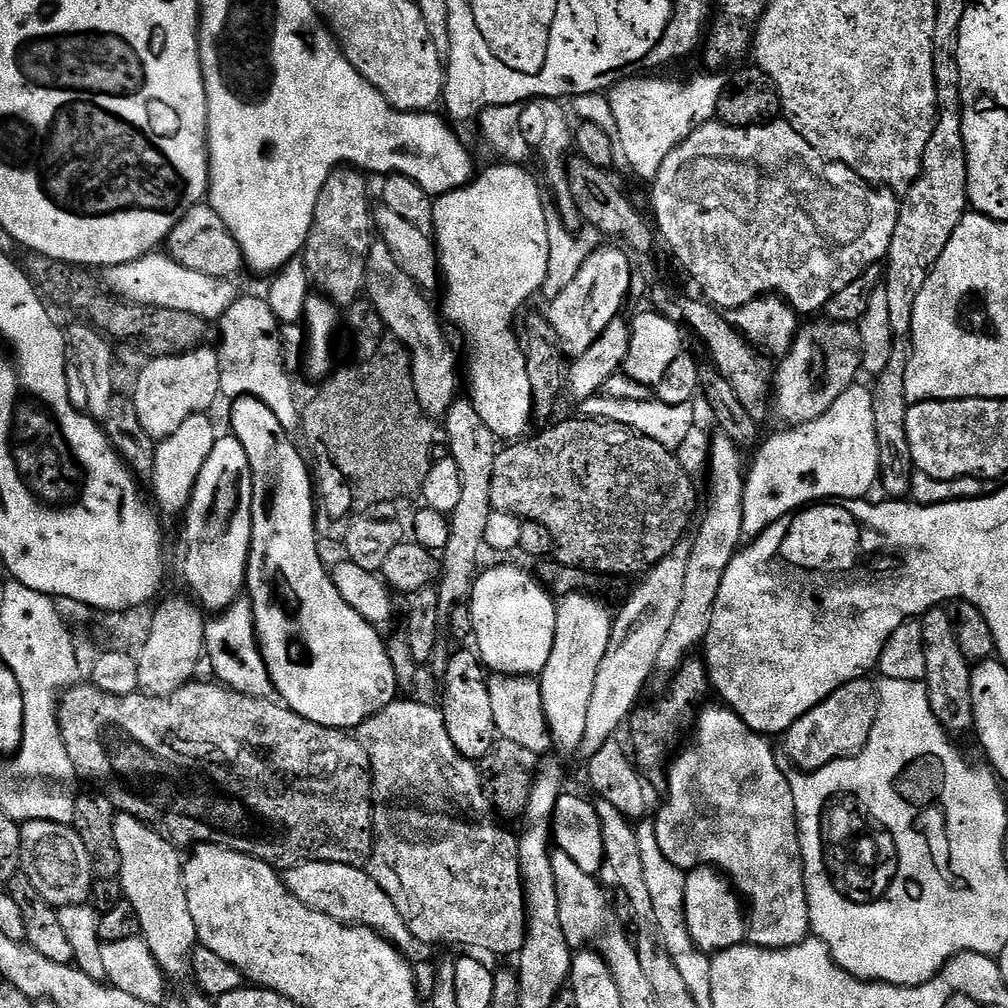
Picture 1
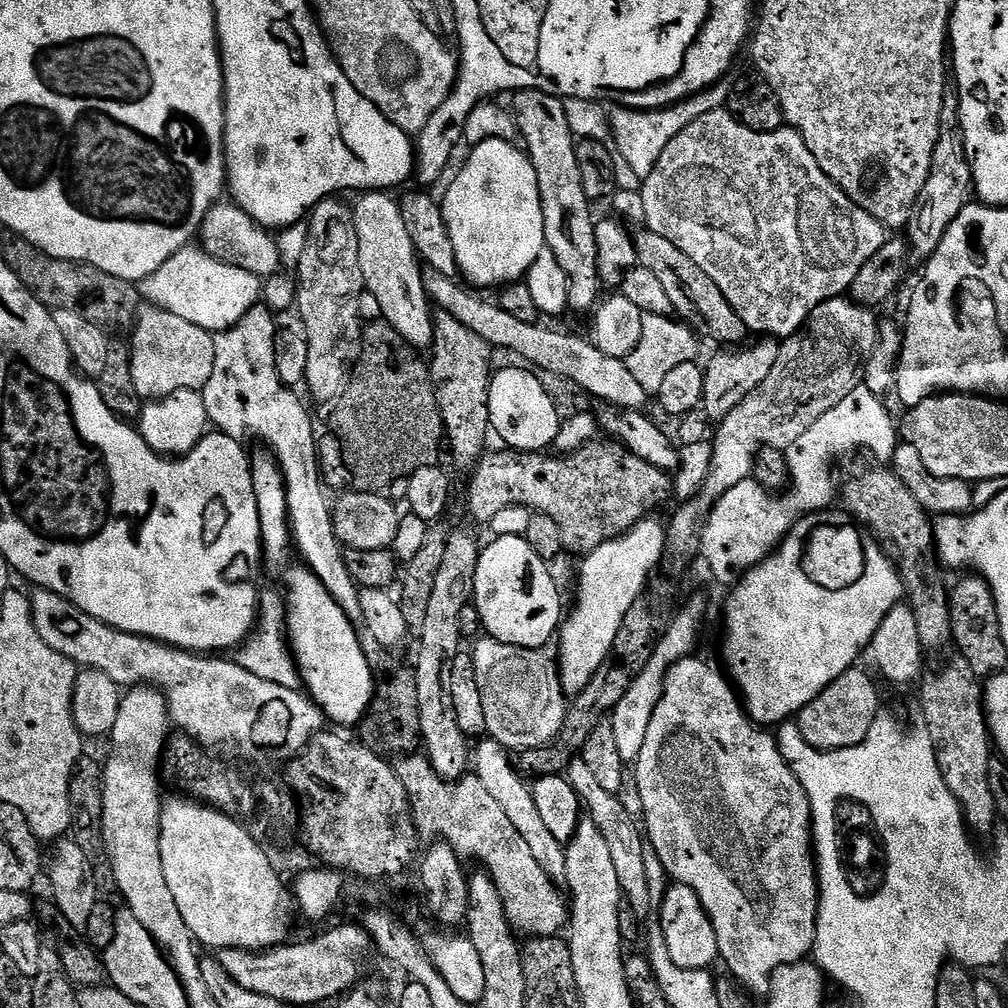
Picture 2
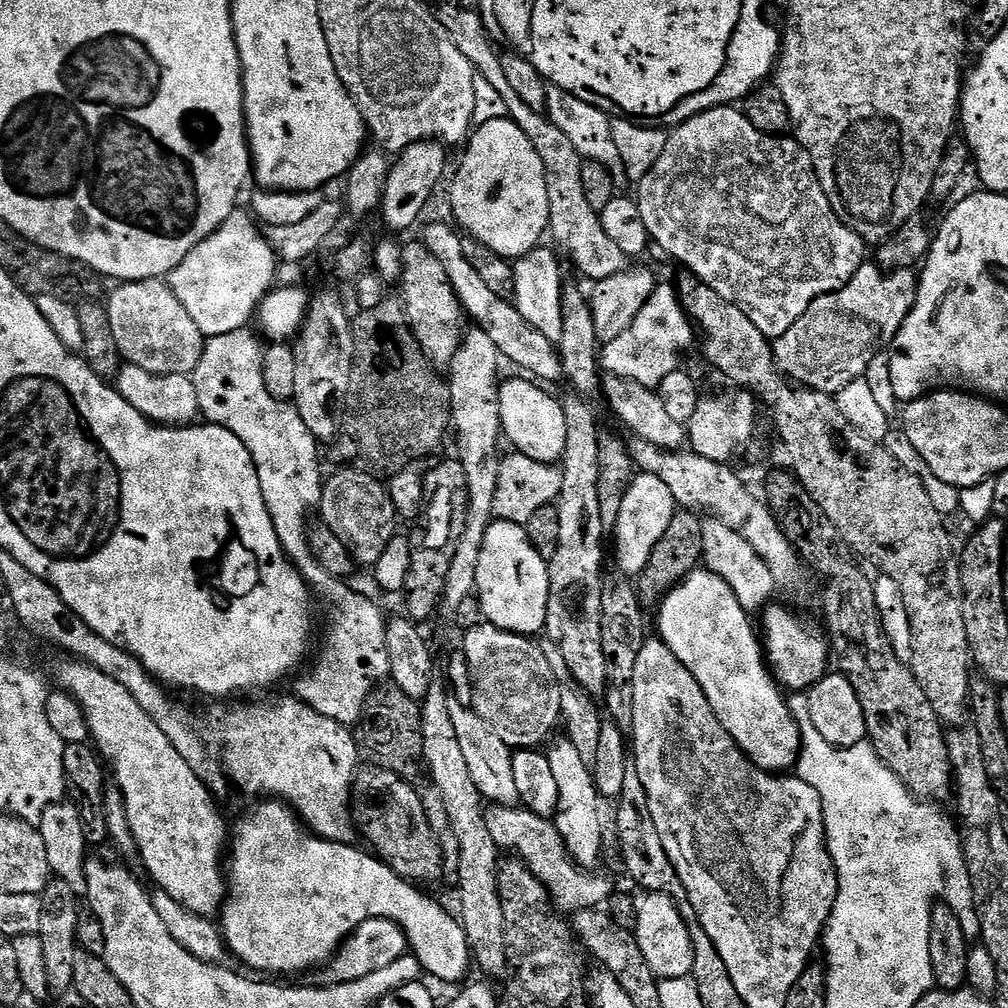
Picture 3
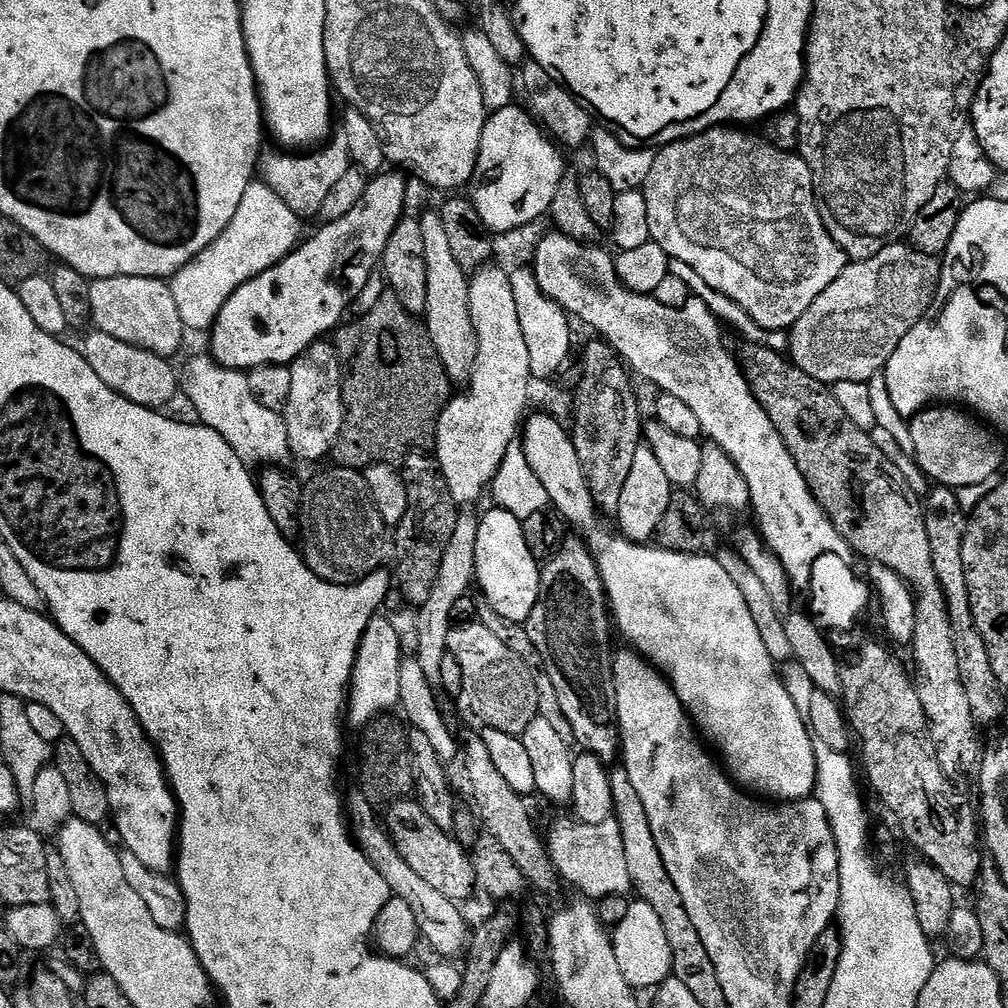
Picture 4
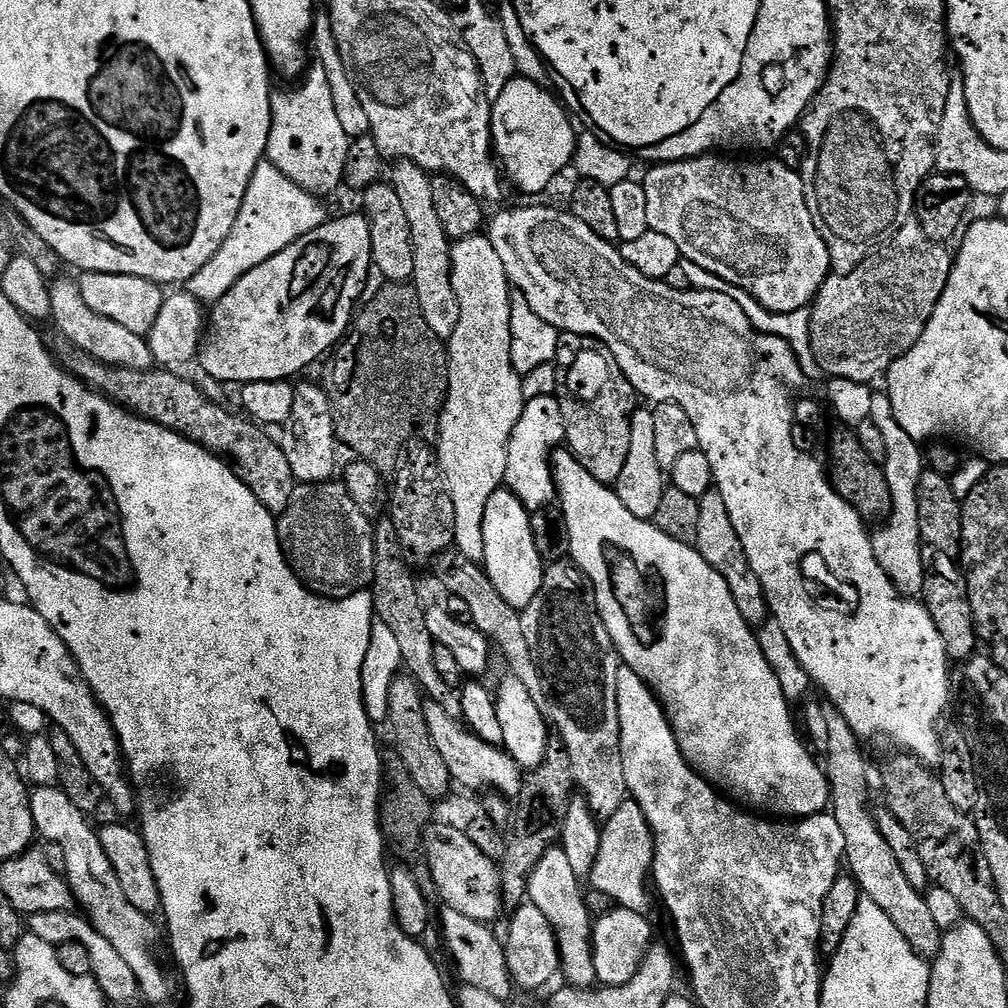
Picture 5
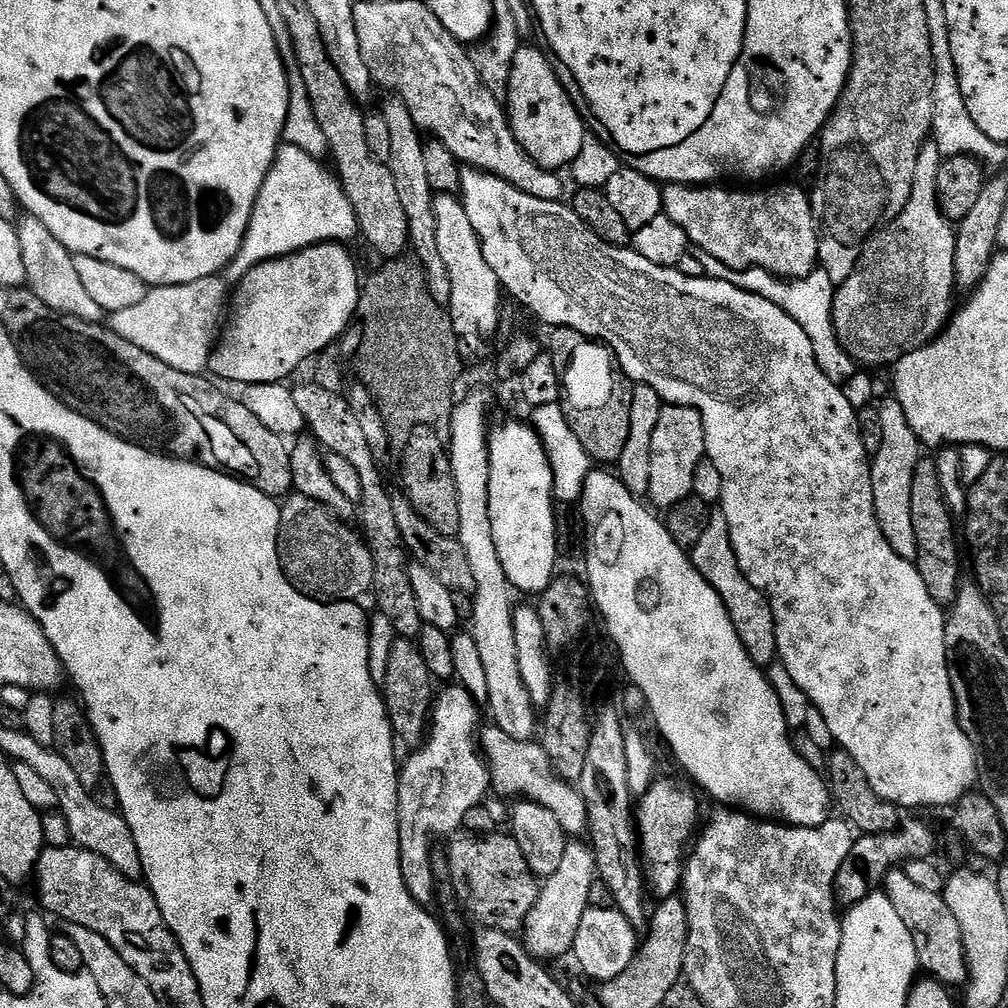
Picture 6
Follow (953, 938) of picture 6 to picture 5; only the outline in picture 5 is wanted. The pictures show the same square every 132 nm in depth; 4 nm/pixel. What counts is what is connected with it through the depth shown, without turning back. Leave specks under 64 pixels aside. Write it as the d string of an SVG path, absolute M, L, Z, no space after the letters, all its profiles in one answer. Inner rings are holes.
M830 703L824 704L826 727L828 727L830 746L826 749L822 767L828 777L830 793L830 815L838 822L842 830L842 838L846 838L844 858L847 871L859 882L861 893L874 901L898 926L902 938L910 942L912 949L919 956L935 958L940 953L944 942L944 932L934 922L930 914L925 893L919 888L910 886L902 866L898 866L898 858L894 858L894 850L890 850L886 838L876 825L873 809L868 809L868 764L864 761L862 741L850 730L846 718Z

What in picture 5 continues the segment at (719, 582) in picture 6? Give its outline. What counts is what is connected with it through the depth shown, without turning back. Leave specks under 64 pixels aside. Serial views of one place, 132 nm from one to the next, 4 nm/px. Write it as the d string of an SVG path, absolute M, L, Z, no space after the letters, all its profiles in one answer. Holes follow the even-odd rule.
M715 490L699 497L698 538L694 545L697 552L726 578L726 586L730 586L730 594L734 594L734 602L742 618L753 626L760 626L769 619L768 599L762 590L762 582L758 582L758 574L750 570L750 558L746 558L746 550L742 550L742 538L738 538L738 530L734 530L734 522L730 522L730 514L726 511L726 502L722 502L722 494Z

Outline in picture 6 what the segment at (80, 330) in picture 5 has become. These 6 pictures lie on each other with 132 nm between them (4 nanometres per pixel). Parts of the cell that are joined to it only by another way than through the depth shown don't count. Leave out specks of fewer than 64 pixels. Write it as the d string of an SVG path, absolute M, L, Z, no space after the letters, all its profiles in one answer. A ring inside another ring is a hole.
M21 215L16 224L16 233L18 242L22 244L22 259L26 261L27 287L38 298L42 298L50 310L61 312L64 316L77 316L79 320L91 324L101 323L106 313L82 287L82 278L78 278L78 270L74 270L73 253L62 246L62 242L58 242L58 238L54 238L54 234L50 234L50 230L46 230L46 226L42 226L42 222L33 216Z

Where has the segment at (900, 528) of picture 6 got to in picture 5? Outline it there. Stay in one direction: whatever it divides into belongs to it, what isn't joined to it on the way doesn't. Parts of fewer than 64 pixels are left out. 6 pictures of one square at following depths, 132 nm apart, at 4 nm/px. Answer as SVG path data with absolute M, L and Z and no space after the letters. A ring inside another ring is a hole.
M873 395L871 420L878 426L878 430L882 430L882 442L886 442L882 467L892 499L892 510L883 521L884 528L877 532L875 529L871 533L874 558L878 558L878 566L886 570L890 582L894 582L902 595L916 598L924 590L924 567L918 530L918 482L926 470L926 456L917 440L910 438L910 434L898 426L898 418L894 418L894 406L890 406L888 395Z

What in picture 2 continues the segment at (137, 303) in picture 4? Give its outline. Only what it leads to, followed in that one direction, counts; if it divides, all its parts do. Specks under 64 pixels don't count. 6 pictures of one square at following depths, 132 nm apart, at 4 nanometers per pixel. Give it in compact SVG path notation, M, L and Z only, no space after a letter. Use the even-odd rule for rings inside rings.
M144 306L136 317L132 334L132 373L141 401L164 400L183 388L202 390L210 382L215 342L209 329L194 326L194 322L186 322L186 318L178 318L178 314L170 314L164 308Z

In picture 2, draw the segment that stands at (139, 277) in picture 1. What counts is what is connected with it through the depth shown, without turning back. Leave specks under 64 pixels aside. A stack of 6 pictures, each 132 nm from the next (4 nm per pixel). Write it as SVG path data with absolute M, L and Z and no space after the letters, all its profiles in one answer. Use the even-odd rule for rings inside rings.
M189 246L178 250L178 254L162 262L154 274L142 281L142 296L151 305L164 308L170 314L178 314L178 318L186 318L186 322L194 322L194 326L202 326L217 334L235 327L252 307L261 303L262 280L250 274L250 270L242 270L238 266L216 260L199 246Z

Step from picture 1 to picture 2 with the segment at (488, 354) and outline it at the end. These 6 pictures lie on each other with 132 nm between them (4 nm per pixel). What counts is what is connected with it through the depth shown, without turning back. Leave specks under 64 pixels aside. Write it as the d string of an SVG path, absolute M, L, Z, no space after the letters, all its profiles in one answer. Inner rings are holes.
M490 140L473 147L468 152L468 161L461 166L460 173L453 178L452 185L442 195L444 221L450 242L454 242L460 276L464 280L468 279L469 285L477 284L472 285L477 289L499 289L523 281L545 247L538 178L534 174L534 166L528 161L527 151L519 147L516 149L516 146L511 140ZM504 368L501 372L499 369L493 375L488 391L490 428L508 443L505 445L509 449L518 452L544 452L553 447L562 413L556 409L551 394L544 389L543 382L539 380L541 377L535 371L524 368Z

